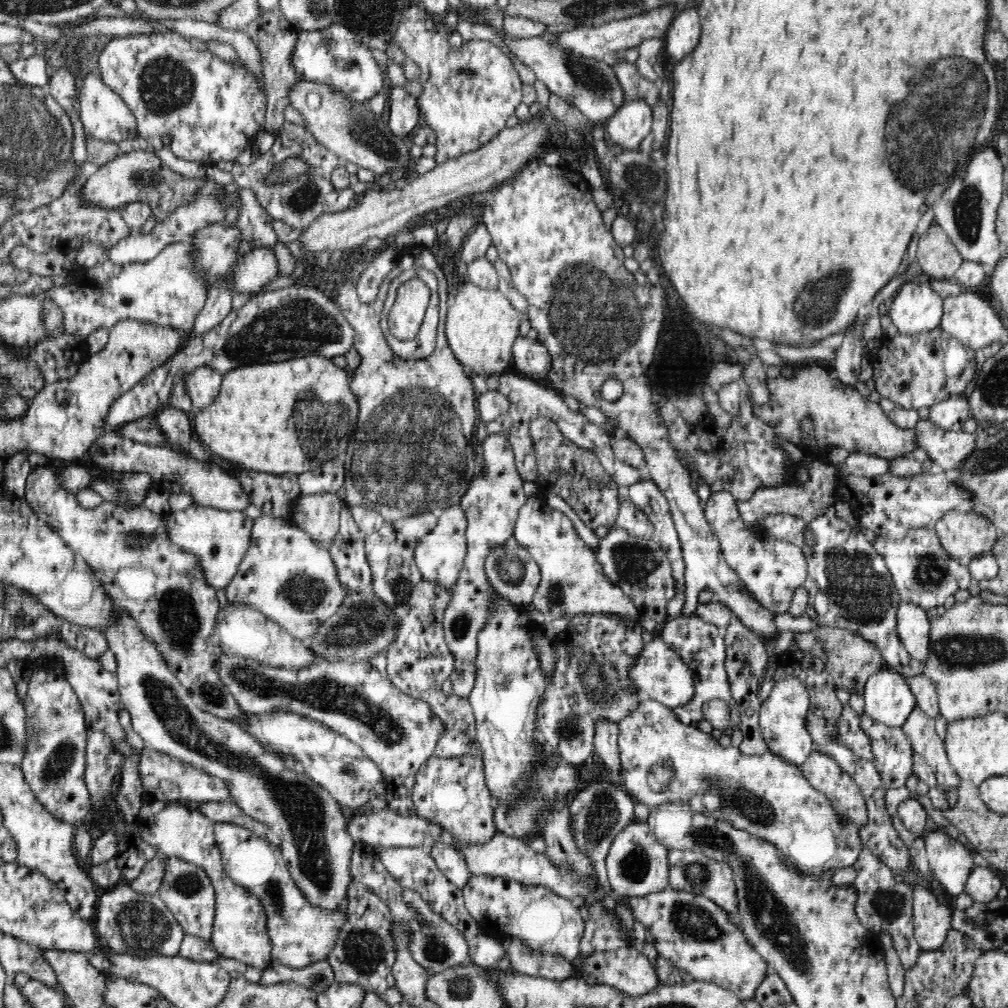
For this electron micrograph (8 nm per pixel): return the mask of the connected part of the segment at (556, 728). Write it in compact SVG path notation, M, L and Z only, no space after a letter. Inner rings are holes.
M612 613L579 614L569 619L567 628L553 638L556 654L556 668L551 676L550 686L545 687L543 703L538 704L540 735L552 752L559 752L560 758L570 764L582 764L594 755L593 738L598 717L606 717L620 724L630 710L635 709L643 697L639 694L623 694L623 686L629 684L628 672L634 666L638 652L642 650L642 629L639 620ZM596 661L602 665L606 679L610 681L608 697L616 698L610 703L594 703L581 686L585 665Z

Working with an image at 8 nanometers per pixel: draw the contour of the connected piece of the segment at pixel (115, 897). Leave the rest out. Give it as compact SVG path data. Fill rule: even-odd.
M125 881L108 889L100 896L96 916L92 920L100 948L115 952L116 955L131 955L136 958L177 956L185 933L170 912L164 916L161 914L161 906L158 894L152 896L138 893Z

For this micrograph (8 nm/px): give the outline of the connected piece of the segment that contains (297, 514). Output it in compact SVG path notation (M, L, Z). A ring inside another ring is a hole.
M302 495L293 506L291 518L304 532L317 540L318 547L329 551L336 532L340 530L340 510L343 505L343 500L336 495Z

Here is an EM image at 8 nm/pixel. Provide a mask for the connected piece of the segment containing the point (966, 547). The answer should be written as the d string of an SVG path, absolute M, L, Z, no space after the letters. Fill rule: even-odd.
M949 510L934 528L948 555L967 567L976 556L989 553L1000 535L988 517L972 510Z

